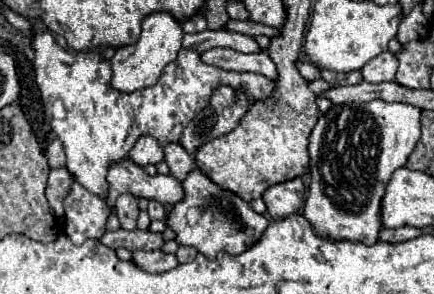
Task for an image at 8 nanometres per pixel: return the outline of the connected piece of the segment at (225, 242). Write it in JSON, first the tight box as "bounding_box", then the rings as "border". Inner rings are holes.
{"bounding_box":[167,170,269,260],"border":[[[193,170],[183,182],[185,198],[171,208],[167,224],[177,232],[177,242],[181,246],[193,246],[209,260],[215,260],[217,252],[243,254],[253,244],[257,244],[269,226],[263,214],[253,212],[253,208],[229,190],[221,190],[205,174]]]}

